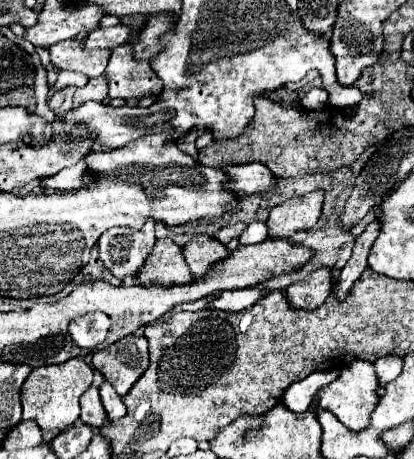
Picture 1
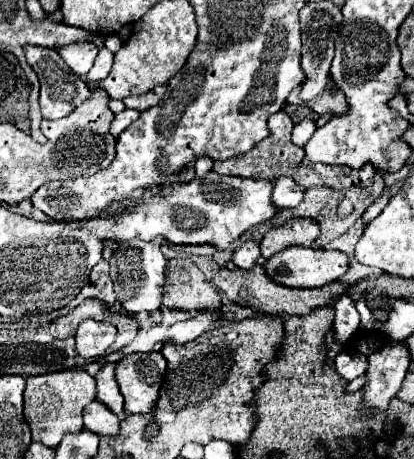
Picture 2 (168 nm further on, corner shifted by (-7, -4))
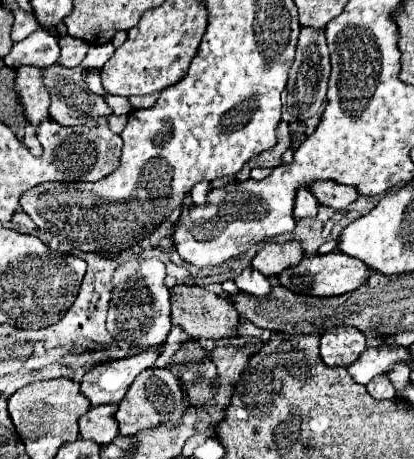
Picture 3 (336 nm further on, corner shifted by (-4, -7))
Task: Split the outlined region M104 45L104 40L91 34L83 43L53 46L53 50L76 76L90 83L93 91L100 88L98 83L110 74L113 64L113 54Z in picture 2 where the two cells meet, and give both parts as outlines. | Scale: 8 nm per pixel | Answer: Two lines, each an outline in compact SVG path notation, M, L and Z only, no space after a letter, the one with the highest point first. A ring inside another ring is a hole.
M91 34L91 38L89 38L87 42L94 44L98 48L98 55L96 56L92 69L90 69L89 73L87 73L84 78L85 82L90 83L90 88L93 91L100 88L98 83L110 74L113 64L113 54L106 49L104 40L99 36Z
M83 41L83 43L70 43L64 46L53 46L53 50L60 55L63 63L66 64L69 69L79 76L85 78L87 73L96 60L98 55L98 48L94 44Z

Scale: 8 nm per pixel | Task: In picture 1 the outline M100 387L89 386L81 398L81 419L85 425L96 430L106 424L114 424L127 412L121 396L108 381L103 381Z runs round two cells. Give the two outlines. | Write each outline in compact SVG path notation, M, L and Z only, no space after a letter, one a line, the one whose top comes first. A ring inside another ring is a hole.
M103 381L100 385L100 397L103 402L103 408L107 413L108 424L114 424L120 420L127 412L126 406L123 404L121 396L115 392L115 388L108 381Z
M95 385L89 386L89 389L83 393L81 406L82 423L90 425L96 430L100 430L100 427L108 424L107 413L103 408L99 387L95 387Z

